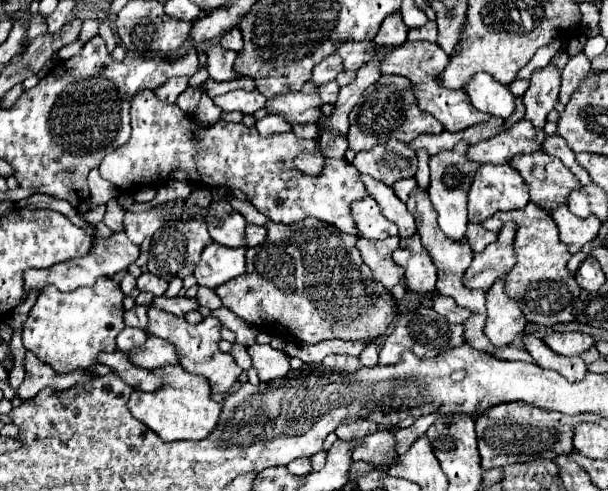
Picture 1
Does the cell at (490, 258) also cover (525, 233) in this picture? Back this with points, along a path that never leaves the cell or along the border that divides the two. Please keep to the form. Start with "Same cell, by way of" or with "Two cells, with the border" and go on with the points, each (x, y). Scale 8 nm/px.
Two cells, with the border (498, 234), (506, 224), (514, 224), (513, 249), (517, 262), (504, 278)

